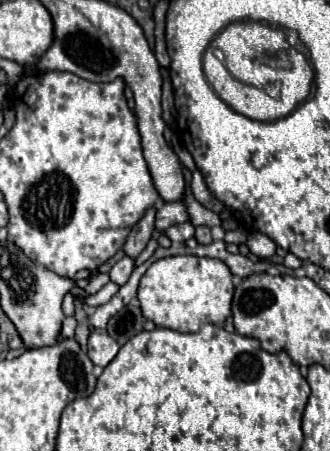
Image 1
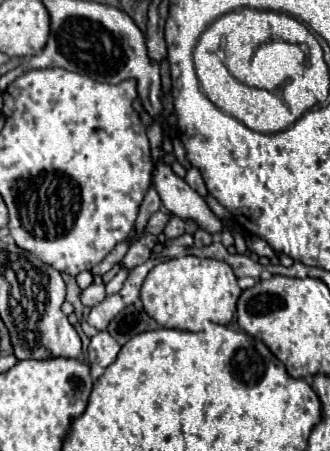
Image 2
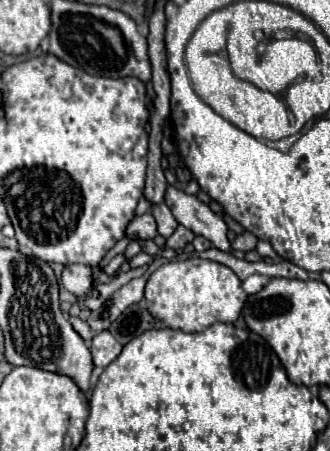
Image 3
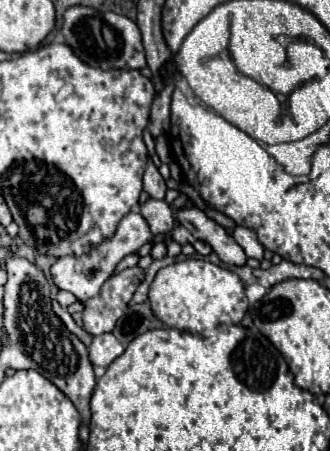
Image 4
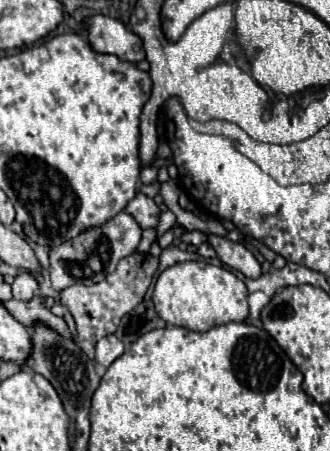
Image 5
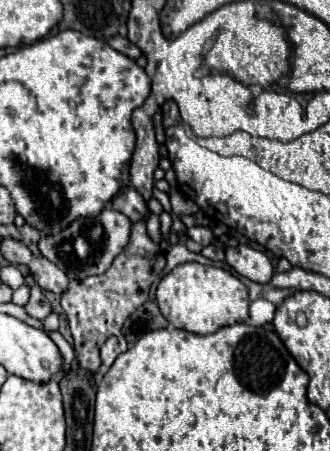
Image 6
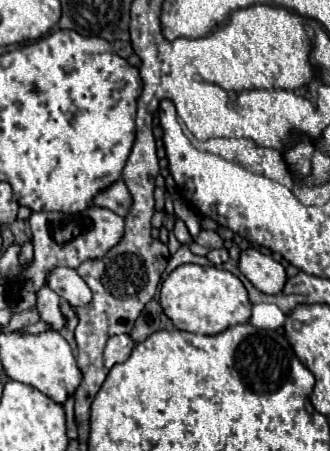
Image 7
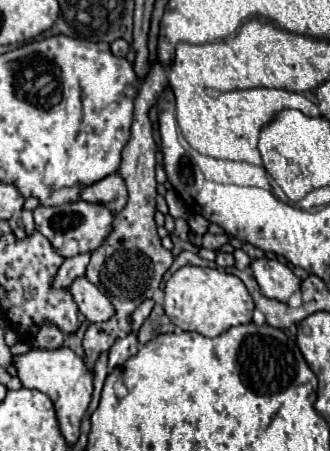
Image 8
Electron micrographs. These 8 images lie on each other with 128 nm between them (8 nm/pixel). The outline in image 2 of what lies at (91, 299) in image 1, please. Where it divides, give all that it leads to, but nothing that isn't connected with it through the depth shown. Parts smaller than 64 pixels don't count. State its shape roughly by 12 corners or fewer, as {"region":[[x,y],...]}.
{"region":[[122,268],[118,276],[106,284],[106,292],[114,294],[126,282],[130,268]]}

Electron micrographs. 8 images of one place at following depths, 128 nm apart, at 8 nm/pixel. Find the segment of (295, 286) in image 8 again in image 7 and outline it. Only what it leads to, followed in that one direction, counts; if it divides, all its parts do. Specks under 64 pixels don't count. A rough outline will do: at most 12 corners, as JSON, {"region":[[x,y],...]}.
{"region":[[248,248],[242,274],[264,294],[280,294],[286,270],[272,256]]}

